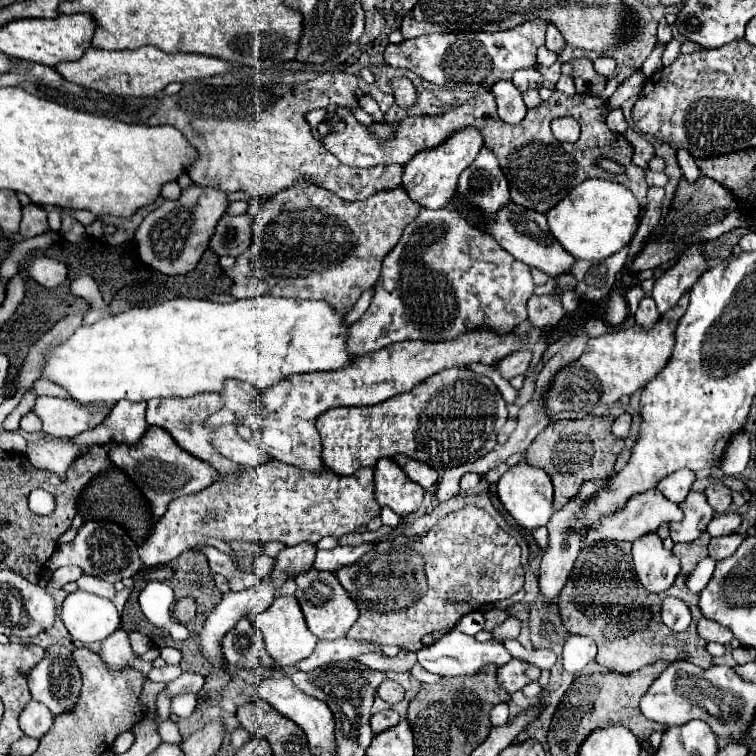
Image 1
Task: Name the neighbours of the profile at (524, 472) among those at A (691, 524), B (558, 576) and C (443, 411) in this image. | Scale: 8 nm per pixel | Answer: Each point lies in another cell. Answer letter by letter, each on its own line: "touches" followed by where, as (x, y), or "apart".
A: apart
B: touches (549, 518)
C: apart

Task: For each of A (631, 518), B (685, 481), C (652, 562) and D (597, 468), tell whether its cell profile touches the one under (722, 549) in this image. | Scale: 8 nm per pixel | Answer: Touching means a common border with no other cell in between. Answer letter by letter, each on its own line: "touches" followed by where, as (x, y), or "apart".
A: apart
B: apart
C: apart
D: apart

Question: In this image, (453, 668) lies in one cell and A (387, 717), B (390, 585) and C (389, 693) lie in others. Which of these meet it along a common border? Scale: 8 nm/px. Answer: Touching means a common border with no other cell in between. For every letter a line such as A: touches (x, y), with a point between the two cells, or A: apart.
A: apart
B: touches (437, 640)
C: apart

